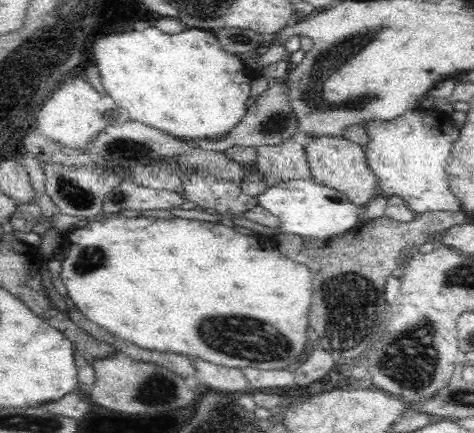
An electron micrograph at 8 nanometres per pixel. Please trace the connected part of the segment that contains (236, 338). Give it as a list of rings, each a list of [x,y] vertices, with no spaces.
[[[123,214],[117,218],[105,218],[97,221],[89,221],[86,226],[70,230],[64,233],[63,246],[66,248],[66,256],[61,261],[62,270],[60,278],[64,283],[68,297],[77,307],[77,315],[93,325],[101,325],[109,329],[113,335],[131,341],[133,345],[141,349],[172,353],[199,358],[205,361],[222,365],[228,368],[254,367],[255,369],[272,370],[285,369],[292,365],[299,357],[305,357],[309,350],[307,329],[309,329],[309,312],[312,300],[312,273],[305,263],[297,265],[297,261],[287,259],[287,255],[275,251],[275,247],[267,247],[263,239],[255,238],[255,235],[243,235],[235,232],[233,228],[220,223],[213,223],[196,219],[173,218],[173,221],[159,221],[151,219],[151,216],[136,214]]]

